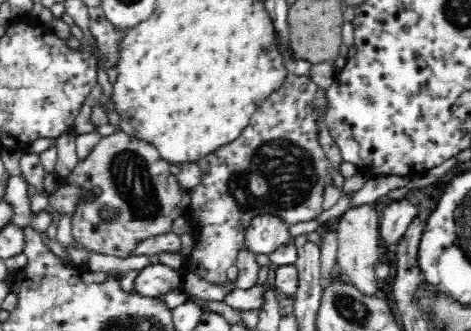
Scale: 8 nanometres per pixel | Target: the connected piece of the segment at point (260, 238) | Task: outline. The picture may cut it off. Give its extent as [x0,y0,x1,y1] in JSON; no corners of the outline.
[245,213,294,254]

